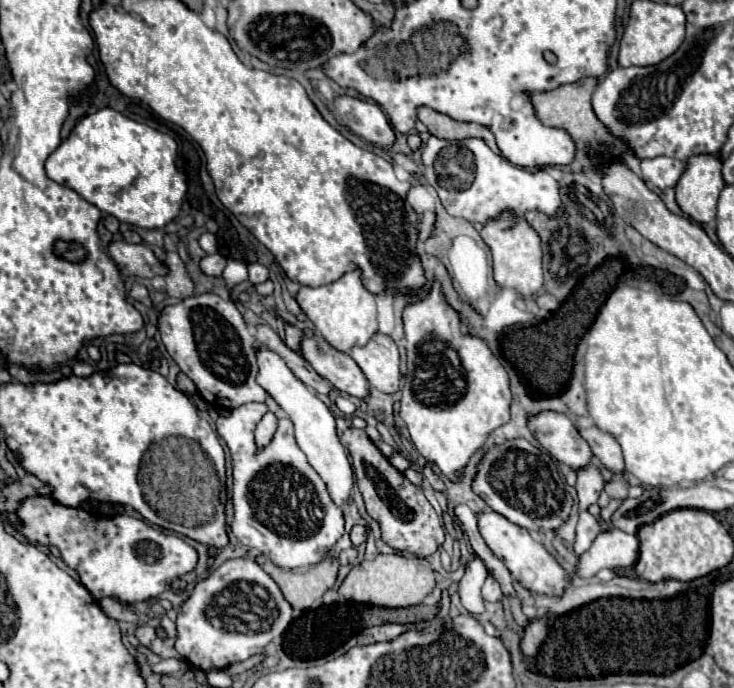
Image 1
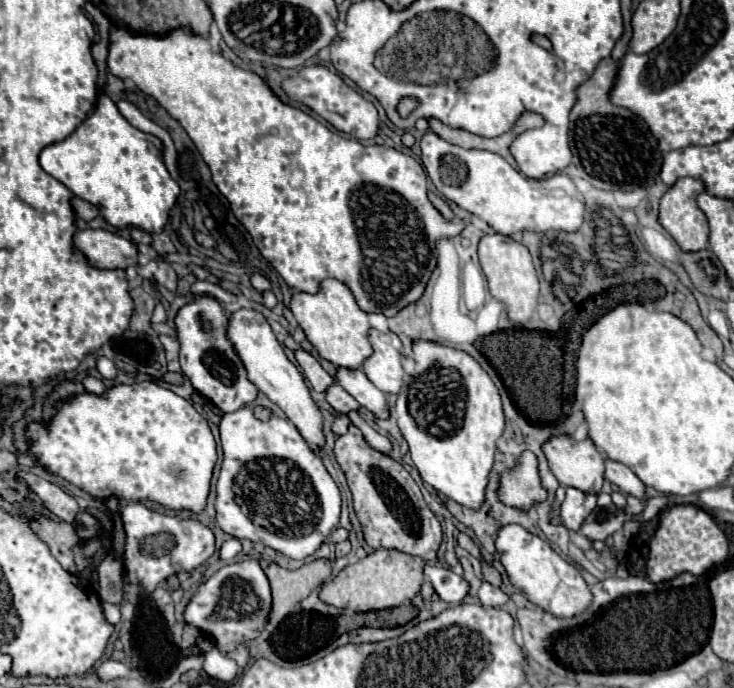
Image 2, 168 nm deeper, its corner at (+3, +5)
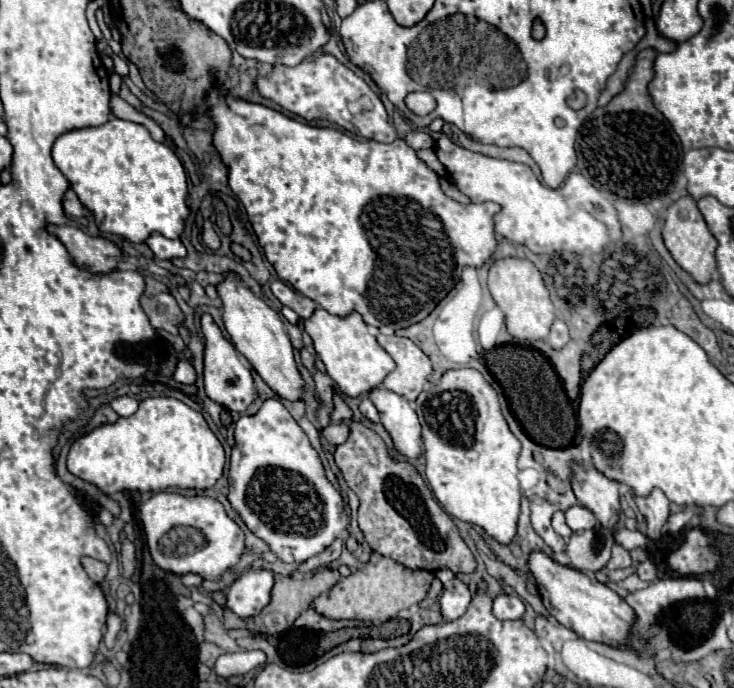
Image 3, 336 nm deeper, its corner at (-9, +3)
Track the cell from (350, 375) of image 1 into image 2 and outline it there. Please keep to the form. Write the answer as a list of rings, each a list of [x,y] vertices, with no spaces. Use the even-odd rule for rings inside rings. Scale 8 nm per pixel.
[[[338,368],[336,372],[336,380],[338,384],[350,394],[354,396],[360,406],[368,408],[372,414],[376,414],[378,418],[386,418],[388,410],[386,410],[386,396],[382,390],[378,390],[368,376],[362,370],[344,370]]]

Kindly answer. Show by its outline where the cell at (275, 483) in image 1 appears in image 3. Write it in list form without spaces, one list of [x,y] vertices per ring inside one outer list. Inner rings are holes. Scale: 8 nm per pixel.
[[[266,400],[254,416],[242,416],[236,422],[234,440],[228,500],[282,562],[290,564],[290,556],[294,562],[304,562],[326,550],[346,530],[348,514],[340,492],[326,480],[318,452],[278,400]]]

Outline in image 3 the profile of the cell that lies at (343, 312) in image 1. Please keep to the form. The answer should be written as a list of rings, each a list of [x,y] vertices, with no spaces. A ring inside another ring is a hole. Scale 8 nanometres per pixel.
[[[316,308],[316,312],[308,320],[304,320],[304,330],[310,334],[314,350],[324,362],[328,376],[334,380],[336,388],[348,398],[368,396],[396,366],[388,352],[384,352],[384,348],[380,348],[376,338],[370,334],[362,316],[356,312],[352,312],[346,318],[340,318],[328,314],[322,308]]]

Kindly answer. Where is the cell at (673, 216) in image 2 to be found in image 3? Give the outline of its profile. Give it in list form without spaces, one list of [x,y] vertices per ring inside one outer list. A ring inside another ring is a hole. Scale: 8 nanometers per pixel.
[[[690,196],[676,200],[666,210],[666,224],[662,228],[662,238],[664,238],[668,252],[676,260],[676,264],[682,270],[686,270],[698,284],[708,284],[712,280],[712,274],[716,272],[714,252],[716,252],[718,244],[716,244],[716,238],[710,234],[708,226],[704,224],[704,218],[702,218],[696,202]]]

